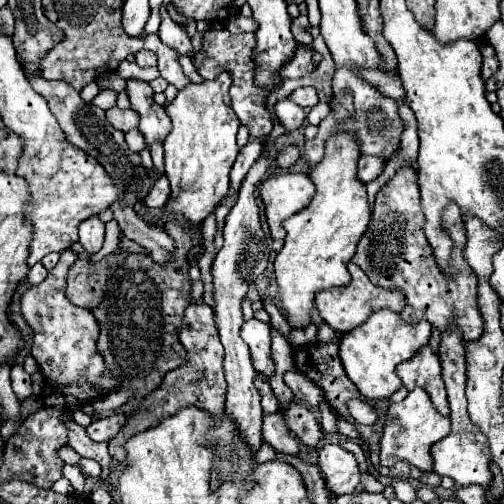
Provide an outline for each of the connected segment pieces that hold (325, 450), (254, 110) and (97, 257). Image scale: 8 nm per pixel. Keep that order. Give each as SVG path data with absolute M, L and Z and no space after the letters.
M324 445L320 449L318 461L326 487L332 495L340 497L346 493L354 493L356 485L360 483L360 469L352 453L348 453L340 445Z
M210 29L202 35L202 51L206 53L198 73L204 79L214 79L216 75L220 75L222 71L228 71L232 75L232 87L230 87L230 97L232 97L232 109L236 111L238 119L242 121L244 127L248 127L250 131L250 139L248 143L238 151L238 157L232 165L230 171L230 185L238 191L238 187L242 185L244 175L250 171L250 167L256 163L256 159L262 153L262 137L266 137L272 131L272 121L270 121L270 113L264 107L264 95L266 91L256 83L254 75L256 75L256 61L254 61L254 47L256 47L256 35L254 33L244 33L244 35L232 35L226 29L216 31Z
M115 220L108 222L105 225L105 239L100 251L90 257L91 261L100 261L104 257L115 253L118 249L120 229Z

